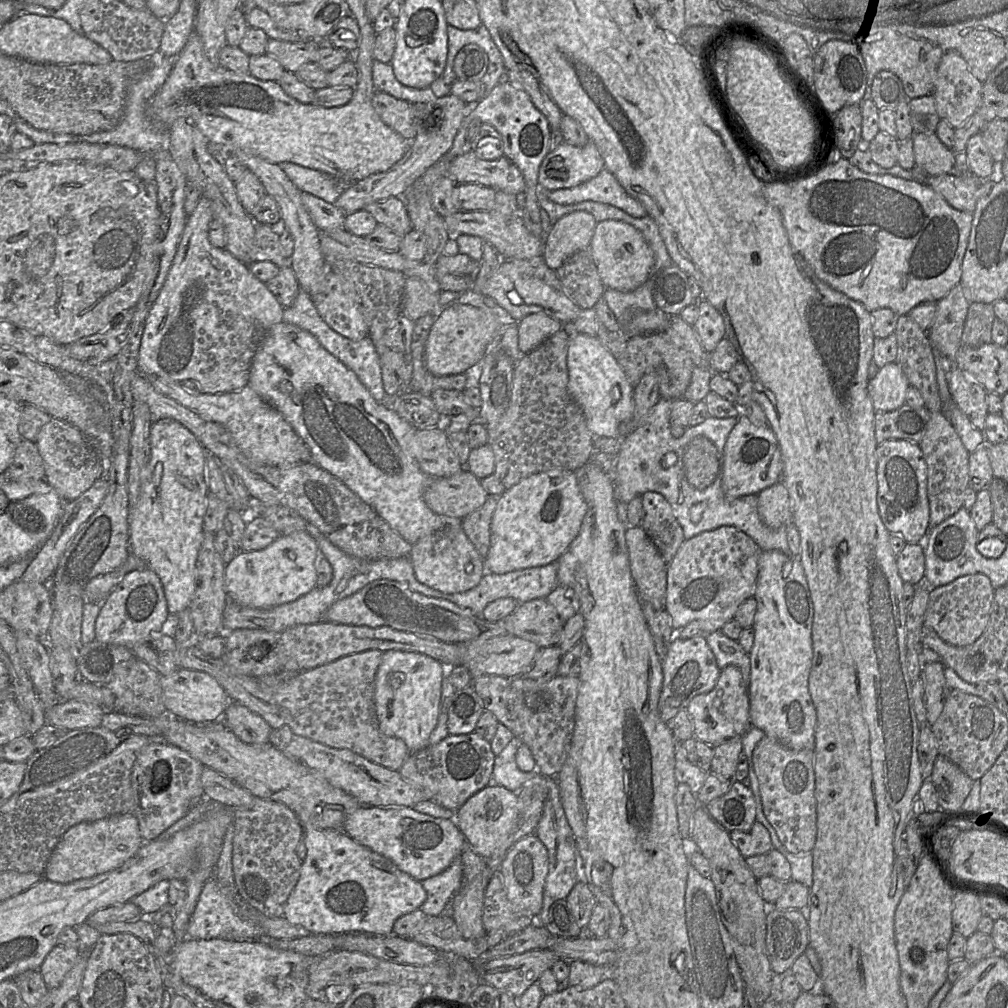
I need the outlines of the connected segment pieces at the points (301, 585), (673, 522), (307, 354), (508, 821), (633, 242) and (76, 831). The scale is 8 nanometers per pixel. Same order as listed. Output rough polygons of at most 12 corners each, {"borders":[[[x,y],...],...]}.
{"borders":[[[307,531],[226,565],[226,593],[258,609],[316,587]],[[658,492],[641,495],[641,528],[670,564],[685,538]],[[273,325],[248,385],[411,545],[418,430],[308,331]],[[489,784],[456,811],[456,826],[489,860],[516,828],[518,794]],[[596,222],[589,250],[606,289],[632,291],[652,251],[626,222]],[[135,815],[70,827],[43,877],[71,883],[122,866],[145,841]]]}

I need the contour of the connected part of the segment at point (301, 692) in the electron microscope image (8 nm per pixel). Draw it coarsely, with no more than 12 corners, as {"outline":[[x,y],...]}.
{"outline":[[195,645],[179,669],[211,675],[272,729],[399,771],[410,751],[381,732],[369,650],[274,686]]}

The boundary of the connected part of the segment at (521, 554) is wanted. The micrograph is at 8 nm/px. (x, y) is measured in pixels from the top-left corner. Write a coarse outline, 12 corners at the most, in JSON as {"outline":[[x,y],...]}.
{"outline":[[567,469],[498,497],[486,573],[557,562],[587,503]]}

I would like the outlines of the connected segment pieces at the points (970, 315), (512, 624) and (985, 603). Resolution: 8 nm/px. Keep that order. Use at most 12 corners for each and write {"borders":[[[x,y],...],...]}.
{"borders":[[[971,303],[962,343],[992,342],[993,304]],[[546,599],[518,605],[509,634],[539,648],[557,646],[564,628]],[[981,573],[931,588],[924,625],[969,646],[995,589]]]}

